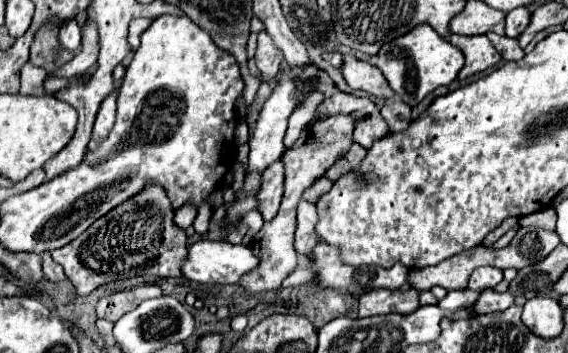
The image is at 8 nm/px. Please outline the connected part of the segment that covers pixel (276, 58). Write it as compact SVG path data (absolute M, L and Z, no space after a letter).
M259 33L259 43L257 43L257 53L255 53L255 63L261 73L261 79L265 83L271 83L273 77L279 73L283 61L281 49L275 47L273 39L267 33Z

